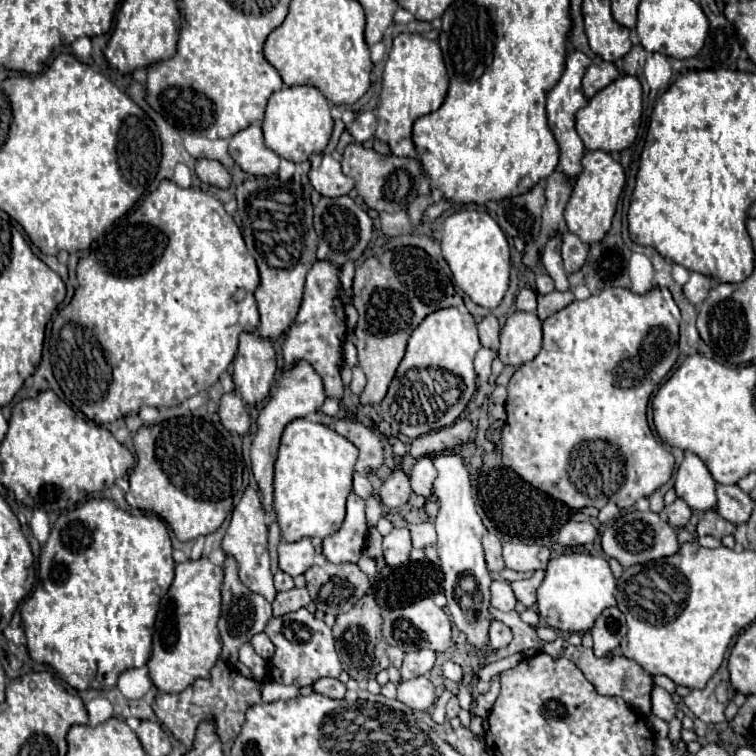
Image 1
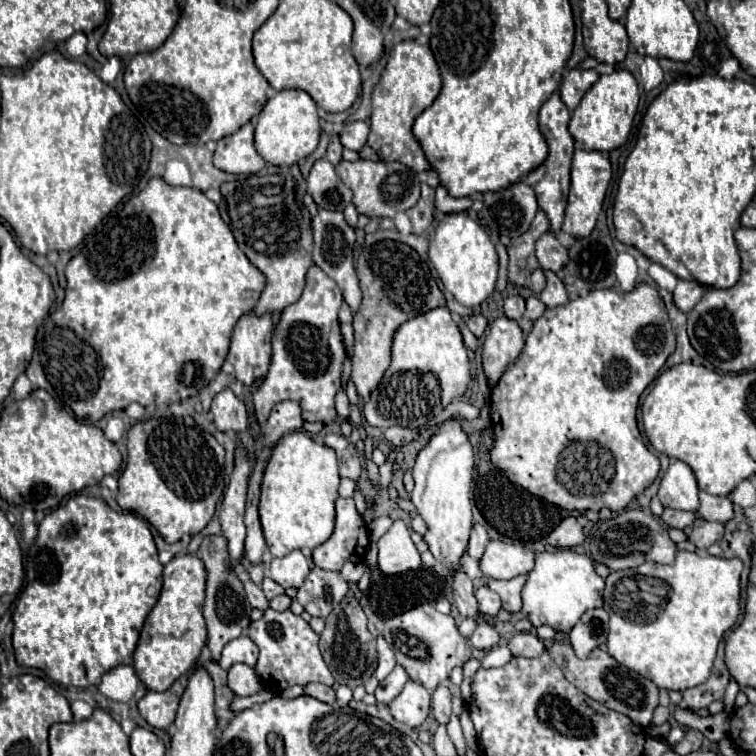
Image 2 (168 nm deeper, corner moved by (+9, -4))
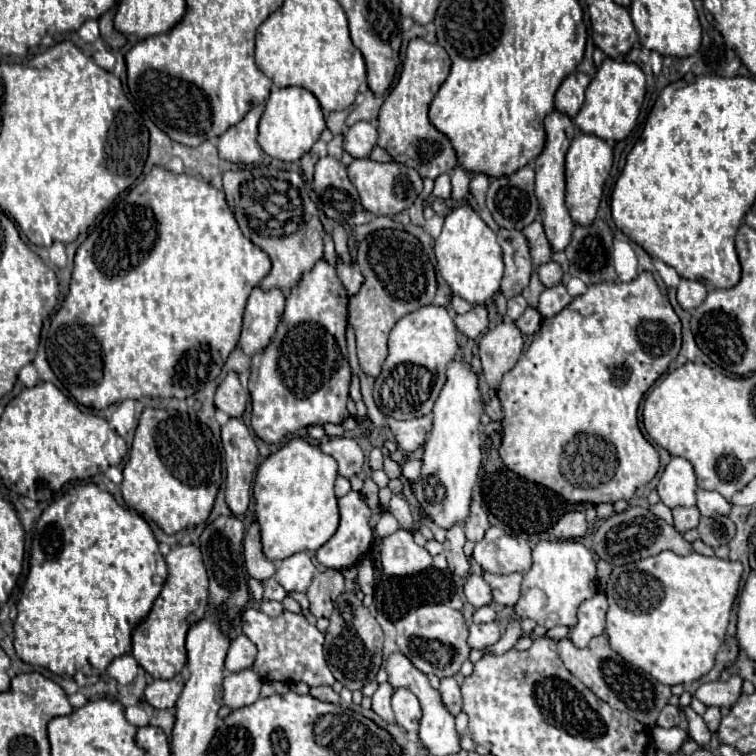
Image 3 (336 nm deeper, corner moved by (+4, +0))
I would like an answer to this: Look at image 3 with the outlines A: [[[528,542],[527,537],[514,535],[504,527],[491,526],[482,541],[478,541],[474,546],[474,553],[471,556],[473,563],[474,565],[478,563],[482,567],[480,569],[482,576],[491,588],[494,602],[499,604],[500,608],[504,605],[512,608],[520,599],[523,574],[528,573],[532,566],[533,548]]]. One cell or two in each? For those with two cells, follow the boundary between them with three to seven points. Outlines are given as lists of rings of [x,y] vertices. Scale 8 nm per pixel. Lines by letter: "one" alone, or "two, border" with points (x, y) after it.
A: two, border (482, 572), (507, 574), (517, 571), (522, 574)

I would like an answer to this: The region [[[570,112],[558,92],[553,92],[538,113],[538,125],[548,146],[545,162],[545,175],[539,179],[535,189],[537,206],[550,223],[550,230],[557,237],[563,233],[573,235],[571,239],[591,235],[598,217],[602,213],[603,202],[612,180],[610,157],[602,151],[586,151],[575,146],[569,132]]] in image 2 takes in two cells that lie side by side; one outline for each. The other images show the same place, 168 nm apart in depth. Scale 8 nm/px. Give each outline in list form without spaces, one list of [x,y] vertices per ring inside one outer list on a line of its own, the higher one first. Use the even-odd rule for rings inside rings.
[[[553,92],[550,99],[545,101],[538,113],[538,125],[548,146],[548,154],[545,162],[545,175],[539,179],[535,189],[537,206],[542,210],[550,223],[550,230],[557,237],[561,235],[565,209],[568,203],[568,195],[571,183],[571,160],[574,155],[575,142],[569,132],[570,112],[558,92]]]
[[[575,146],[571,160],[571,183],[568,203],[565,209],[561,230],[563,235],[573,235],[571,239],[585,238],[591,235],[596,226],[598,217],[602,213],[603,202],[612,180],[610,157],[602,151],[586,151]]]

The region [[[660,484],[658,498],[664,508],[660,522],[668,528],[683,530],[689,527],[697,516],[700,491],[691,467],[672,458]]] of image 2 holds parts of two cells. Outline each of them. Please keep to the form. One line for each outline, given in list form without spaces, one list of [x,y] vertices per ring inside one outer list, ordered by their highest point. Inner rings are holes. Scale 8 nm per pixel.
[[[672,458],[661,478],[658,498],[663,508],[696,512],[699,507],[699,487],[691,467]]]
[[[664,508],[664,513],[660,515],[659,520],[668,528],[683,530],[695,522],[696,516],[696,512]]]

